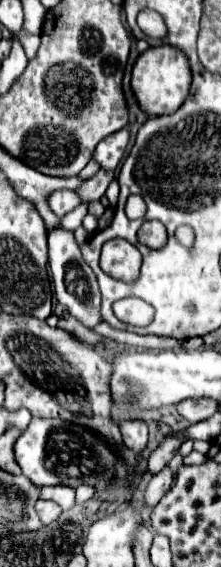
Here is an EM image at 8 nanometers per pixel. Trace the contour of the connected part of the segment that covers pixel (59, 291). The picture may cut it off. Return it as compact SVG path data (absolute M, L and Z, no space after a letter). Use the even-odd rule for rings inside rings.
M58 224L56 228L50 230L48 234L48 254L50 254L50 278L54 284L54 294L56 300L78 320L82 322L86 328L92 328L94 324L98 324L102 318L98 314L100 310L100 290L98 290L98 282L94 272L90 270L90 266L80 266L82 256L80 256L80 246L74 238L74 232L66 230L62 224Z

